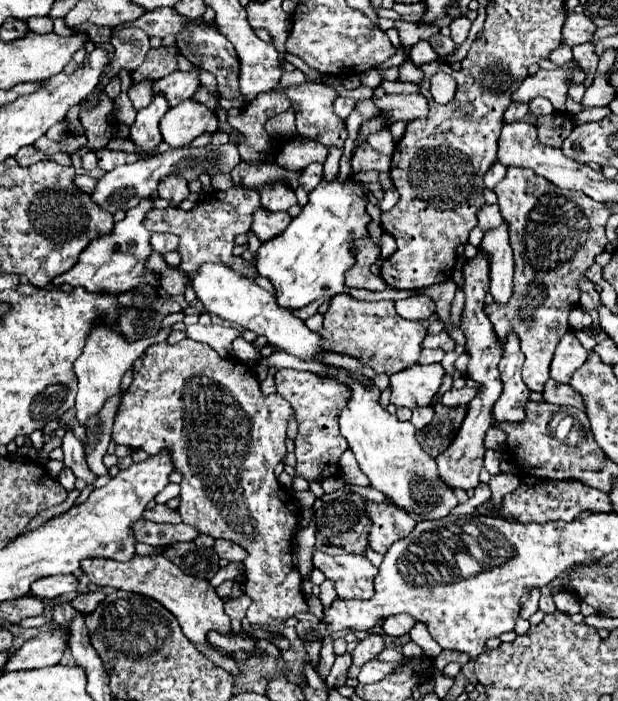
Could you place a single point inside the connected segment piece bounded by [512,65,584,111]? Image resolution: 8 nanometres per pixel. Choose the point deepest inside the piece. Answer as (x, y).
(551, 84)

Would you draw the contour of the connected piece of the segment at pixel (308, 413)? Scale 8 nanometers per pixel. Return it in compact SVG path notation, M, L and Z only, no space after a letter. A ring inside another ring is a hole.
M278 369L276 389L284 399L288 399L298 421L298 435L294 439L296 477L302 477L310 483L334 477L338 471L340 455L348 449L346 439L338 433L338 415L344 409L344 403L348 403L348 395L352 395L352 391L348 391L344 383L336 383L336 379L326 379L294 369Z

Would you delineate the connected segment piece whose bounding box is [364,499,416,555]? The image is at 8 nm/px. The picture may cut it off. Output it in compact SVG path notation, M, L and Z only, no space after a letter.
M366 499L364 505L366 505L366 515L372 521L372 533L368 535L368 545L376 553L384 555L394 541L410 535L410 531L416 525L416 521L408 513L388 503L376 503Z

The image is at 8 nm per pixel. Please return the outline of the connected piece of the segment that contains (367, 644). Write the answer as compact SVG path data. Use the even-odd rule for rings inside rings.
M368 635L364 641L360 641L356 645L356 649L352 651L352 665L348 669L348 677L356 679L356 675L360 673L360 667L370 661L370 659L376 659L376 655L384 649L384 641L382 641L382 635Z

